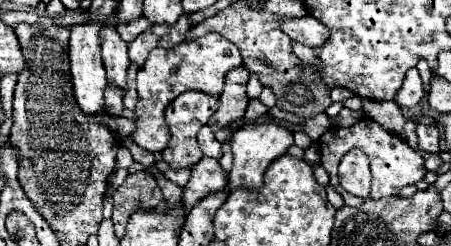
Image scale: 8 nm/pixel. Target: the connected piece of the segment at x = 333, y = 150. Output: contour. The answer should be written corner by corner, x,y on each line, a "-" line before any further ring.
361,119
359,123
355,123
353,127
331,127
327,133
321,135
319,139
319,153
321,153
321,165
325,167
325,171
331,177
331,187
345,199
345,205
349,207
359,207
363,203
363,197
355,197
351,193
347,193
341,185
339,185
339,177
337,177
337,165
341,163
343,155
351,149
359,147
361,151
365,151
365,155
369,157
369,169
371,169
371,199
383,199
383,197
393,197
401,191
401,187
405,185
413,185
417,181
421,181
425,177
425,167
423,167
423,157
419,151
411,149
399,135
385,131
379,123
371,121
371,119

